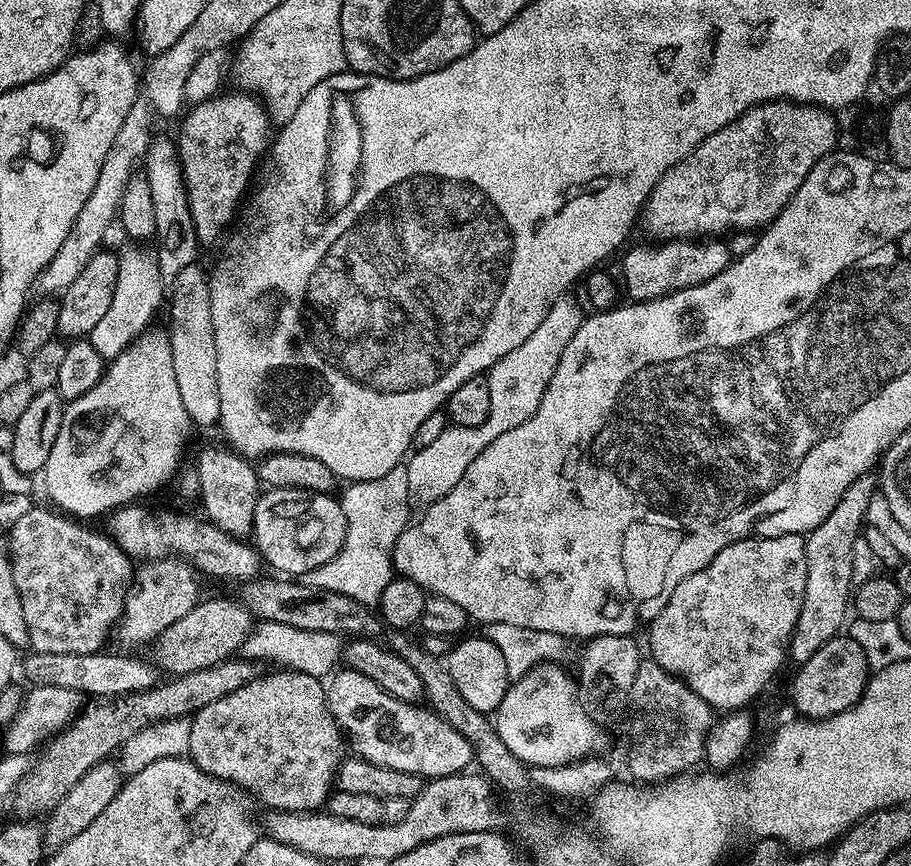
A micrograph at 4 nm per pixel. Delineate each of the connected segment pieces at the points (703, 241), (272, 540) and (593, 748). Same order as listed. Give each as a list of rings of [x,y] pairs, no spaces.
[[[693,238],[647,243],[640,244],[637,248],[630,249],[629,247],[623,253],[624,261],[620,264],[621,270],[624,271],[622,288],[623,291],[624,288],[628,291],[627,299],[632,302],[657,300],[672,292],[693,288],[702,282],[710,282],[710,278],[722,274],[722,270],[726,270],[734,259],[728,250],[727,243],[720,238]]]
[[[270,488],[257,499],[252,523],[251,539],[260,553],[263,563],[277,568],[277,573],[303,574],[330,562],[342,550],[342,542],[346,542],[346,514],[342,514],[342,506],[335,495],[327,492],[311,492],[297,488]]]
[[[545,662],[532,669],[525,676],[513,679],[508,686],[506,698],[496,707],[494,723],[496,733],[506,742],[506,750],[510,750],[523,764],[532,768],[563,768],[565,764],[574,764],[577,760],[595,757],[596,752],[604,744],[601,725],[595,723],[591,716],[580,705],[578,684],[556,668],[555,663]]]

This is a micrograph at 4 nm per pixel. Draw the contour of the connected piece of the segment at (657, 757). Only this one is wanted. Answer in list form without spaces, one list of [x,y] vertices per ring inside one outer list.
[[[651,658],[640,663],[638,672],[634,674],[634,686],[630,693],[631,712],[632,745],[628,748],[628,772],[637,785],[655,786],[665,780],[673,780],[676,776],[691,773],[697,767],[695,764],[704,760],[706,738],[714,723],[714,709],[705,700],[698,698],[690,686],[680,681],[680,677],[671,676]]]

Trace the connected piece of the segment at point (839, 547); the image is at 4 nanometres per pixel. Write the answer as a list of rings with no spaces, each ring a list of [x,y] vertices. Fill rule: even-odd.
[[[865,474],[854,478],[854,482],[846,486],[834,510],[830,510],[828,517],[807,533],[804,541],[806,594],[802,598],[802,611],[798,613],[798,622],[794,626],[792,640],[788,644],[788,656],[796,659],[797,665],[804,664],[810,658],[810,654],[814,654],[819,648],[826,646],[826,642],[841,635],[849,619],[850,597],[854,592],[851,580],[854,544],[856,538],[861,535],[871,496],[877,493],[877,490],[878,480],[875,475]]]

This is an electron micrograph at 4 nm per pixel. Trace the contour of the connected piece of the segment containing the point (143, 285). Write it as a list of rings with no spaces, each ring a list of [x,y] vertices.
[[[132,246],[125,252],[119,253],[118,282],[114,282],[114,299],[110,302],[110,310],[106,310],[94,326],[90,341],[95,350],[111,362],[116,356],[122,354],[134,341],[149,327],[148,324],[156,316],[156,311],[161,311],[166,300],[166,284],[160,275],[160,267],[155,255],[151,251],[143,252],[143,247]]]

